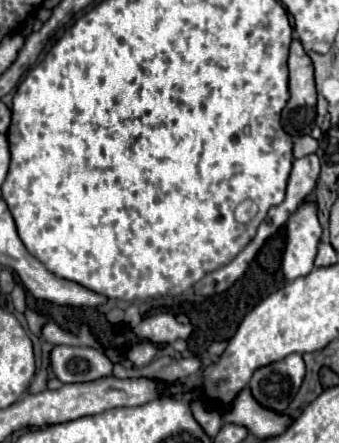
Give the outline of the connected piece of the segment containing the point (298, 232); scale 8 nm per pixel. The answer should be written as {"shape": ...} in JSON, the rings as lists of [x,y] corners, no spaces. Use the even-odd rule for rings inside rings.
{"shape":[[[302,201],[286,221],[286,249],[282,257],[282,271],[288,281],[308,275],[314,267],[316,247],[322,235],[318,221],[318,203]]]}

